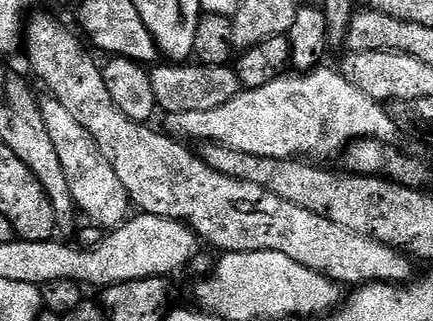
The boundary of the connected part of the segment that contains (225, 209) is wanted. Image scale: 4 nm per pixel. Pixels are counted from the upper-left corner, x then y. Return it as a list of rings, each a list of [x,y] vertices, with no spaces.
[[[33,16],[24,24],[24,52],[26,48],[31,70],[46,83],[46,92],[57,99],[68,110],[68,114],[72,114],[92,136],[101,154],[116,172],[116,178],[123,183],[131,205],[139,213],[180,220],[199,241],[207,240],[212,247],[222,248],[218,250],[223,253],[268,250],[276,254],[288,254],[292,262],[300,262],[300,266],[308,266],[308,270],[324,274],[339,286],[404,284],[415,279],[415,261],[405,252],[384,246],[364,234],[355,234],[344,226],[336,226],[336,222],[328,222],[328,218],[320,218],[320,214],[312,214],[312,210],[304,210],[304,206],[292,206],[292,202],[284,202],[284,198],[252,182],[228,178],[212,170],[212,166],[204,163],[197,151],[189,152],[186,149],[189,147],[181,139],[162,130],[153,132],[149,123],[138,124],[135,120],[130,120],[120,110],[120,106],[112,102],[112,94],[108,94],[104,86],[102,68],[94,65],[93,58],[86,53],[87,45],[80,39],[79,33],[69,32],[54,16]]]

